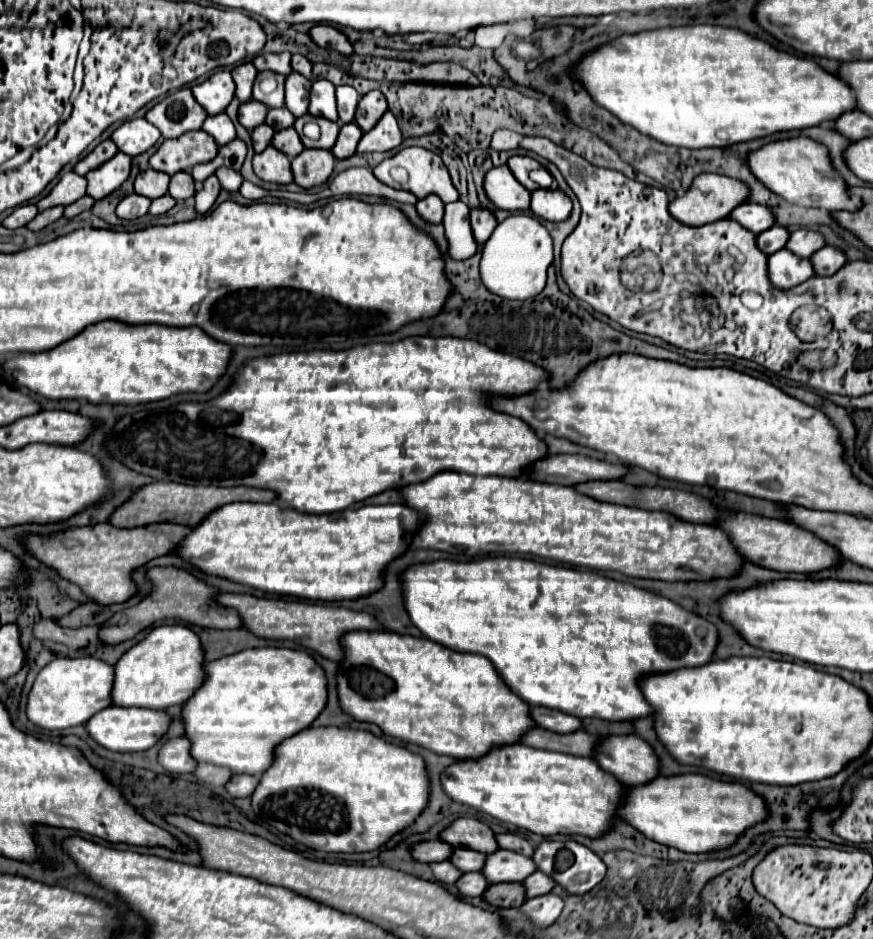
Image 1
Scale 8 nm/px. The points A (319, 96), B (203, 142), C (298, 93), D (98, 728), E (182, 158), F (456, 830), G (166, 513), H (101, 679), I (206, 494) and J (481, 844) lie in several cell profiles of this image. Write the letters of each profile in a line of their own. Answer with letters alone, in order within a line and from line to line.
A
B E
C
D
F J
G I
H

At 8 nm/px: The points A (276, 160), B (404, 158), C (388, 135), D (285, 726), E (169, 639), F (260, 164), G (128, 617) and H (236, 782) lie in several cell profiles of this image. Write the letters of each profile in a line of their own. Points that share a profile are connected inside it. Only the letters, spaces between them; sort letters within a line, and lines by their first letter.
A F
B
C
D
E
G
H

